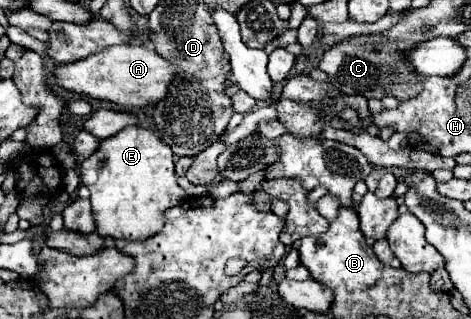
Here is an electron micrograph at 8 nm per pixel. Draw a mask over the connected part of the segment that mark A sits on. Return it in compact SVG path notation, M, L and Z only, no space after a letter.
M133 44L109 46L107 50L95 52L83 60L59 64L53 70L53 76L61 88L93 100L107 100L121 106L147 106L159 102L163 94L167 94L167 86L171 84L173 74L175 66L171 66L165 58L145 46Z

